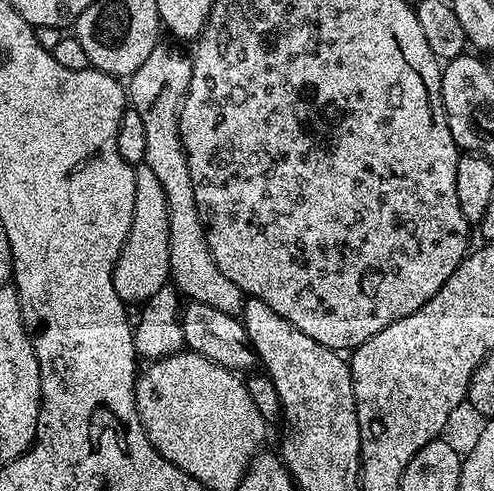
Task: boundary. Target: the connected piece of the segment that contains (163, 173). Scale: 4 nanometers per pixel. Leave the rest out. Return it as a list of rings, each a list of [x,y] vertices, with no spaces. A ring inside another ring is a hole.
[[[158,44],[152,55],[148,55],[148,59],[144,59],[144,63],[140,63],[140,67],[128,79],[129,104],[144,123],[144,164],[152,167],[156,179],[160,179],[160,185],[164,187],[164,195],[168,195],[170,281],[190,301],[208,303],[208,307],[216,307],[216,311],[238,317],[242,311],[244,294],[240,287],[236,287],[236,283],[232,283],[232,279],[228,279],[228,275],[224,275],[224,271],[220,271],[220,267],[216,267],[216,259],[212,259],[206,229],[196,207],[196,194],[192,191],[192,175],[188,171],[178,126],[182,100],[186,98],[188,83],[192,79],[192,67],[187,50],[185,53],[177,49],[182,47],[174,45]]]

